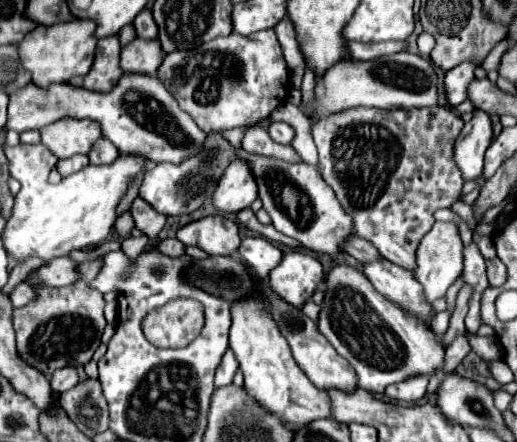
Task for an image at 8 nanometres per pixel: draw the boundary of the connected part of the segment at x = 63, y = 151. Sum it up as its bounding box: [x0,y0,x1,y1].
[41,119,101,159]

